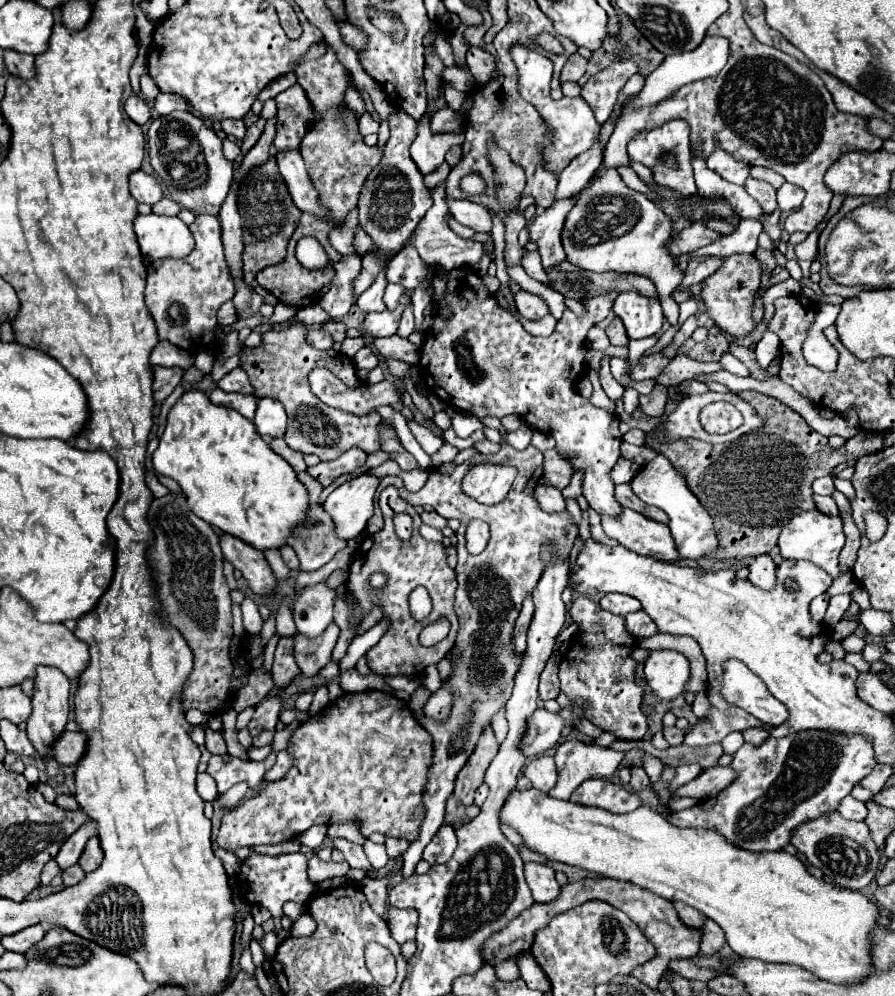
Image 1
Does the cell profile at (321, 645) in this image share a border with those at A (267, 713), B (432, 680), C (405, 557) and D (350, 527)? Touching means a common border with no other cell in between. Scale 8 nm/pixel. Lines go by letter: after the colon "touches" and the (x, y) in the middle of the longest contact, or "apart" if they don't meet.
A: apart
B: apart
C: touches (337, 639)
D: apart

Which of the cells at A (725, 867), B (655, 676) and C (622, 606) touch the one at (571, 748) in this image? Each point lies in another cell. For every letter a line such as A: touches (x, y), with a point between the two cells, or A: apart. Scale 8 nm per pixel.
A: touches (557, 798)
B: apart
C: apart

